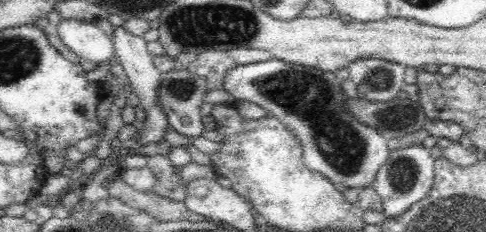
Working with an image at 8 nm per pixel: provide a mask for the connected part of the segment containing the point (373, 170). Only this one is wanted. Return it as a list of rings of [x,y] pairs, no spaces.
[[[279,58],[232,66],[222,78],[222,88],[234,98],[252,101],[274,115],[303,146],[304,163],[333,182],[336,188],[364,189],[376,179],[391,149],[375,128],[362,124],[345,105],[348,96],[333,72],[290,64]]]

